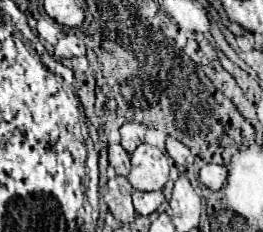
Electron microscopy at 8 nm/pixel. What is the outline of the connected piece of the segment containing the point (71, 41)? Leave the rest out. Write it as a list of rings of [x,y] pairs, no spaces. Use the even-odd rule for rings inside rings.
[[[66,34],[58,40],[58,44],[54,46],[54,56],[56,58],[74,58],[74,56],[84,56],[86,48],[82,38],[78,38],[76,34]]]

